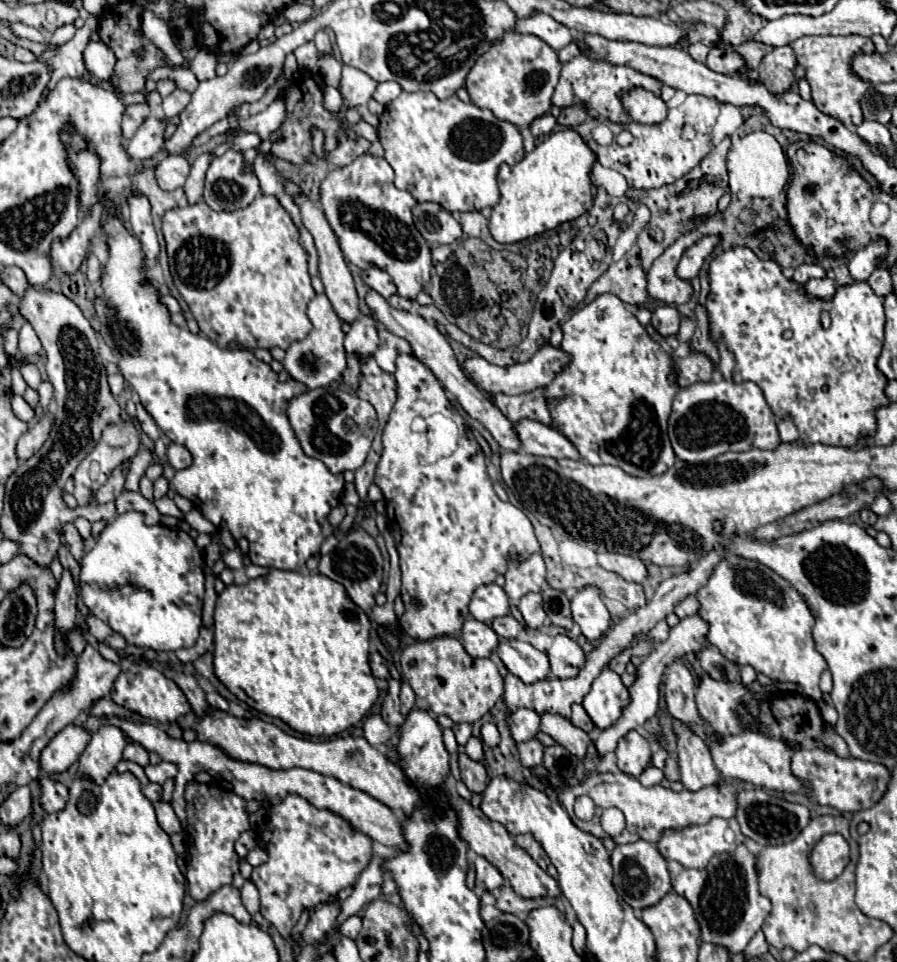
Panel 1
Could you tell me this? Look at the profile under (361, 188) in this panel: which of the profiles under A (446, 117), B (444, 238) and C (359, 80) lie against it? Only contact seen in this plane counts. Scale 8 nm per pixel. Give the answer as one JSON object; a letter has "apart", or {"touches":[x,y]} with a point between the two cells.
{"A":{"touches":[395,183]},"B":{"touches":[416,226]},"C":"apart"}

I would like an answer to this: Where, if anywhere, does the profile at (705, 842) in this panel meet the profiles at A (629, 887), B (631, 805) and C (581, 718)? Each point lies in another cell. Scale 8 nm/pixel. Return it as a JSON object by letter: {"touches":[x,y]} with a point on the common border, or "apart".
{"A":{"touches":[662,854]},"B":{"touches":[693,824]},"C":"apart"}

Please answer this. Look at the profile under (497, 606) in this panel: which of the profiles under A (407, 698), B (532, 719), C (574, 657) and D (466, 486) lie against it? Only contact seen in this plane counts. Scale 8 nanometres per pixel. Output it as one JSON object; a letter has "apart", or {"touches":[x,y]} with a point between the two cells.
{"A":"apart","B":"apart","C":"apart","D":{"touches":[473,593]}}

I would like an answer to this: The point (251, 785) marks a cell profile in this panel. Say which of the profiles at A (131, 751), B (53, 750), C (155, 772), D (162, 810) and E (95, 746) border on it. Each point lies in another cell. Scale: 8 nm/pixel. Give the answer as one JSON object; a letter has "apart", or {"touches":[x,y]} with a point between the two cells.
{"A":{"touches":[141,745]},"B":{"touches":[84,728]},"C":{"touches":[172,762]},"D":{"touches":[177,816]},"E":{"touches":[111,724]}}

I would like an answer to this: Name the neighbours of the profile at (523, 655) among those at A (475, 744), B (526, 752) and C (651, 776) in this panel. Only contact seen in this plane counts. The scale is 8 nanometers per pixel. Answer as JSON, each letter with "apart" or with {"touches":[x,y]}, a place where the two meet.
{"A":"apart","B":"apart","C":"apart"}

